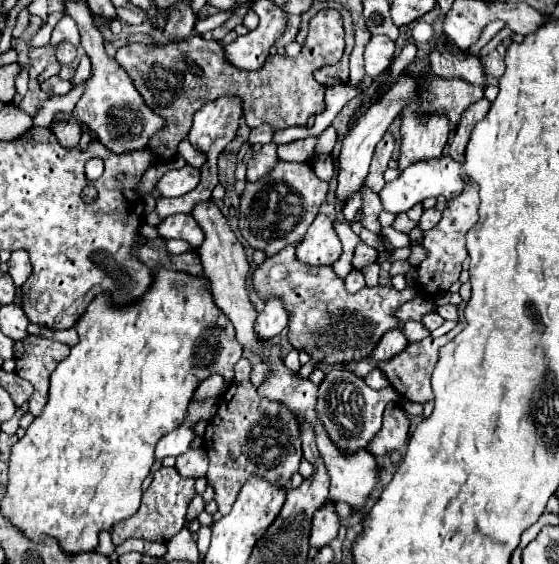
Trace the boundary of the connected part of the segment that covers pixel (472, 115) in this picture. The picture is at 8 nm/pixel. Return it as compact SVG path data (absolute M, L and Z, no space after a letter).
M481 98L479 102L471 104L465 112L463 112L463 118L457 126L457 132L455 132L455 138L451 142L451 148L449 148L449 154L455 158L455 160L461 160L463 158L463 152L465 152L465 146L469 142L469 134L473 130L473 126L489 112L489 106L491 102L487 98Z

